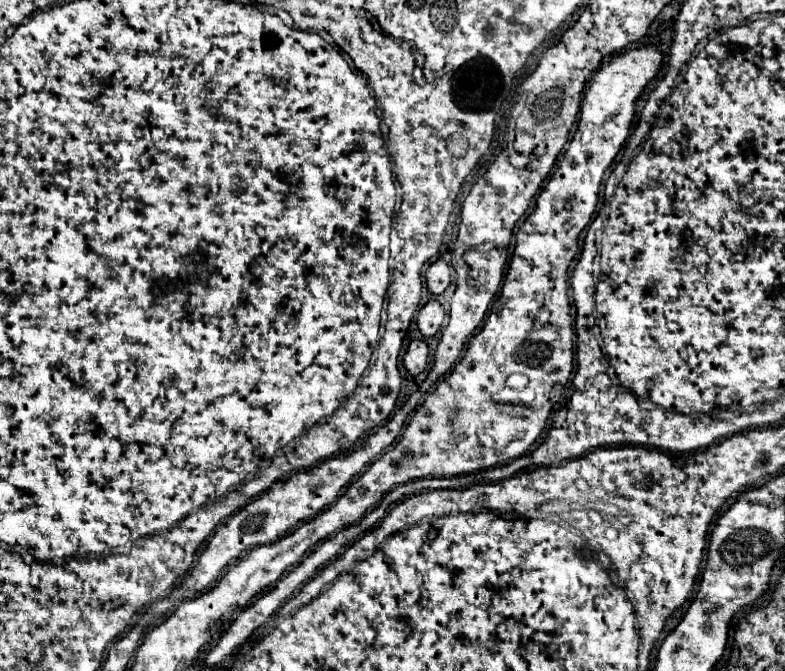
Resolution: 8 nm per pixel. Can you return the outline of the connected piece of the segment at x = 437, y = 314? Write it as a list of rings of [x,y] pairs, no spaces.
[[[430,300],[420,312],[418,312],[418,318],[416,318],[416,324],[418,324],[418,330],[430,338],[430,336],[436,336],[436,332],[440,330],[444,322],[444,308],[438,300]]]

